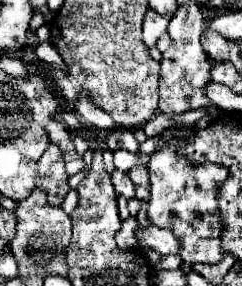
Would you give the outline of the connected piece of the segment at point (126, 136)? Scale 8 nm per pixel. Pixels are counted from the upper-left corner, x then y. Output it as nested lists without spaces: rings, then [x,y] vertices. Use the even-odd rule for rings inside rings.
[[[123,129],[123,131],[113,131],[113,133],[109,133],[109,137],[107,137],[107,145],[111,143],[111,147],[109,149],[127,149],[127,151],[131,151],[133,155],[139,155],[139,149],[137,149],[137,139],[133,137],[133,133],[127,129]]]

